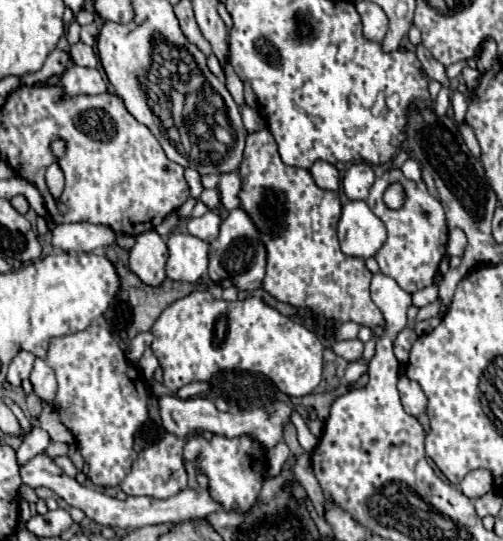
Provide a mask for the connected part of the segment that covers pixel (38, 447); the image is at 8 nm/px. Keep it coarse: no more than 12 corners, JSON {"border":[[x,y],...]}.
{"border":[[34,427],[16,451],[18,463],[44,453],[50,435]]}

